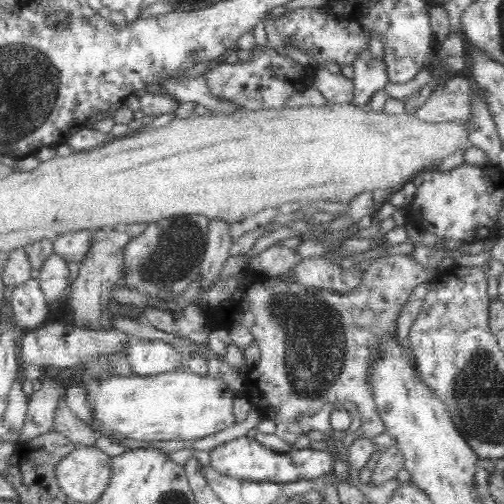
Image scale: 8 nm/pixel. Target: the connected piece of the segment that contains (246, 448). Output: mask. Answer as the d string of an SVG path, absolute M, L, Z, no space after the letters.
M242 436L230 442L216 446L210 453L210 463L218 472L240 480L258 483L296 482L296 480L314 480L332 473L334 458L324 450L292 448L287 453L278 453L268 449L256 439Z

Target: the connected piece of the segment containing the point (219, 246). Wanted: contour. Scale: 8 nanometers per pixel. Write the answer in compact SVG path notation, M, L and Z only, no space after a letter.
M213 219L209 222L207 234L206 250L200 267L201 288L208 291L211 286L220 280L220 272L230 258L230 223Z

